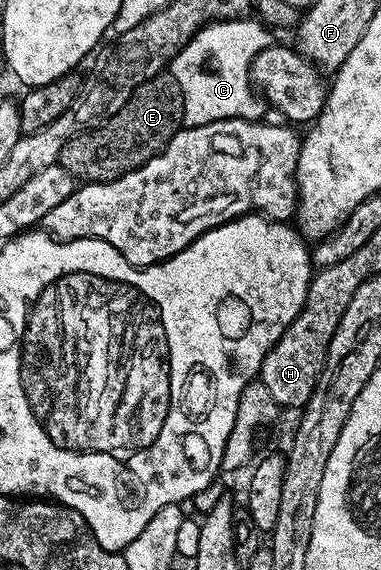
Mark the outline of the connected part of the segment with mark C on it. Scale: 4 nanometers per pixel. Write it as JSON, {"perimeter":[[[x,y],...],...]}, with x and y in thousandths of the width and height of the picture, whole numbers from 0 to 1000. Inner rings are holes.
{"perimeter":[[[625,28],[598,35],[572,35],[546,40],[517,54],[517,61],[486,79],[483,88],[467,88],[465,100],[449,111],[449,128],[470,144],[486,177],[486,221],[530,221],[564,211],[635,207],[669,214],[696,205],[698,181],[680,170],[654,128],[664,118],[669,98],[693,81],[719,79],[722,67],[672,30]]]}

